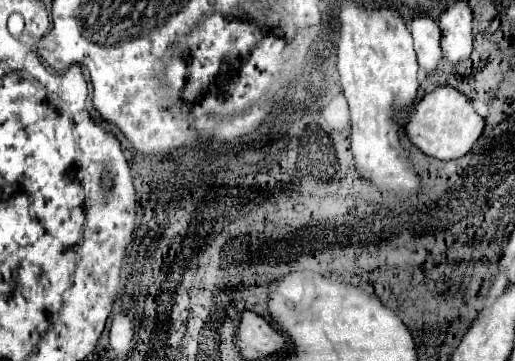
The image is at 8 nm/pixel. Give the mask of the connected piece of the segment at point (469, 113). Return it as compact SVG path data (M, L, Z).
M452 86L434 88L428 92L420 102L414 104L414 110L408 116L406 122L406 136L414 146L418 146L424 154L438 158L438 160L456 160L466 156L466 140L468 140L468 152L474 150L478 144L478 138L484 132L484 118L472 108L470 98L462 92L458 92Z

